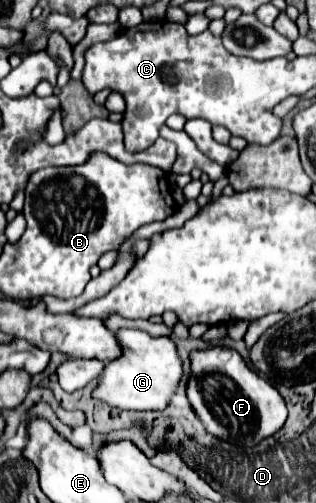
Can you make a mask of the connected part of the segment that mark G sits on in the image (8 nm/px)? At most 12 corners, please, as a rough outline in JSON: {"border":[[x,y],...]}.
{"border":[[118,330],[94,398],[166,410],[184,374],[176,344]]}

